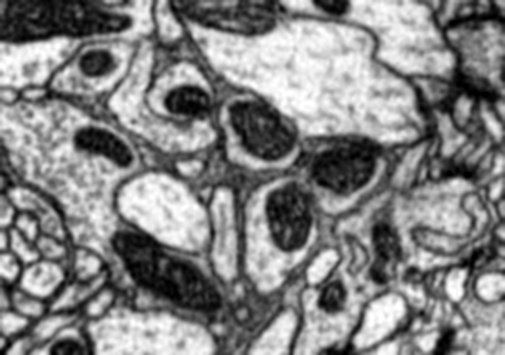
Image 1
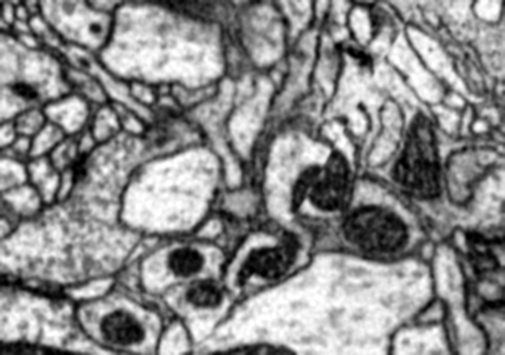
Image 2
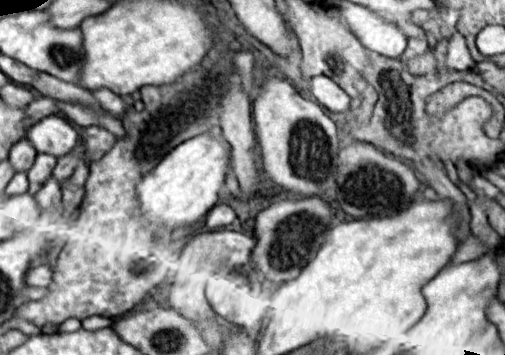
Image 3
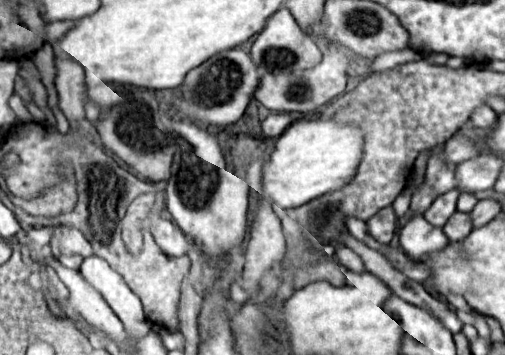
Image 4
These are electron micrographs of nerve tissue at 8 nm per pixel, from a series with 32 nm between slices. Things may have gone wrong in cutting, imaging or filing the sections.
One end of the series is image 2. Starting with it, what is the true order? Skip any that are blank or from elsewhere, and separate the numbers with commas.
2, 4, 3, 1

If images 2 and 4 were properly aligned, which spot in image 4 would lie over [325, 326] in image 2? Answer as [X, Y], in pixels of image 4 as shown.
[168, 12]

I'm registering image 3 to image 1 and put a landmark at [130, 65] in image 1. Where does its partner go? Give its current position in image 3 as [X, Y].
[196, 332]

